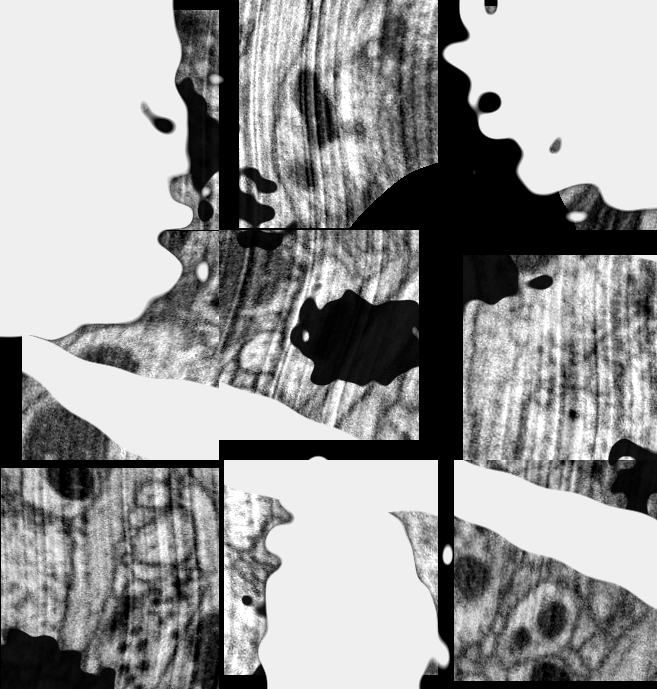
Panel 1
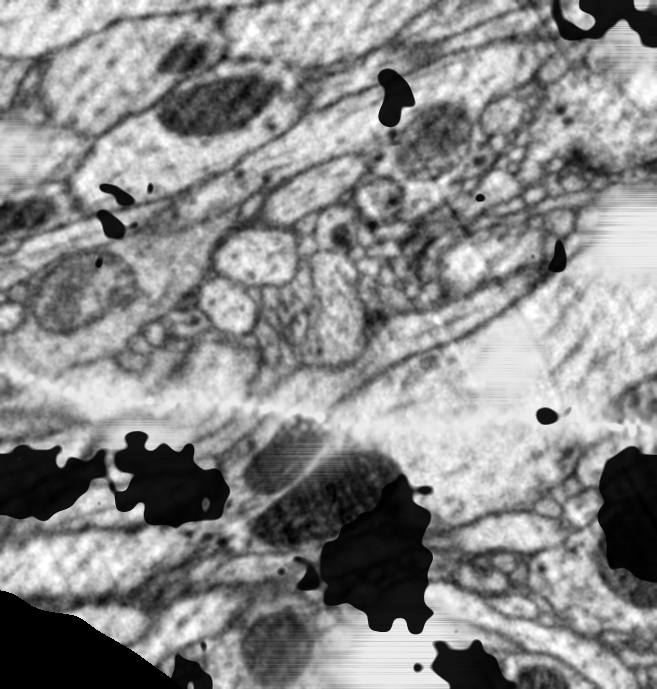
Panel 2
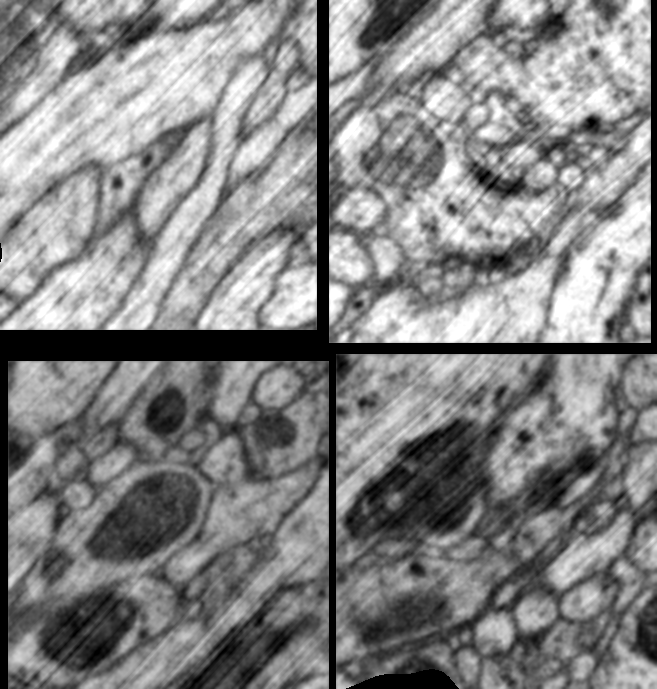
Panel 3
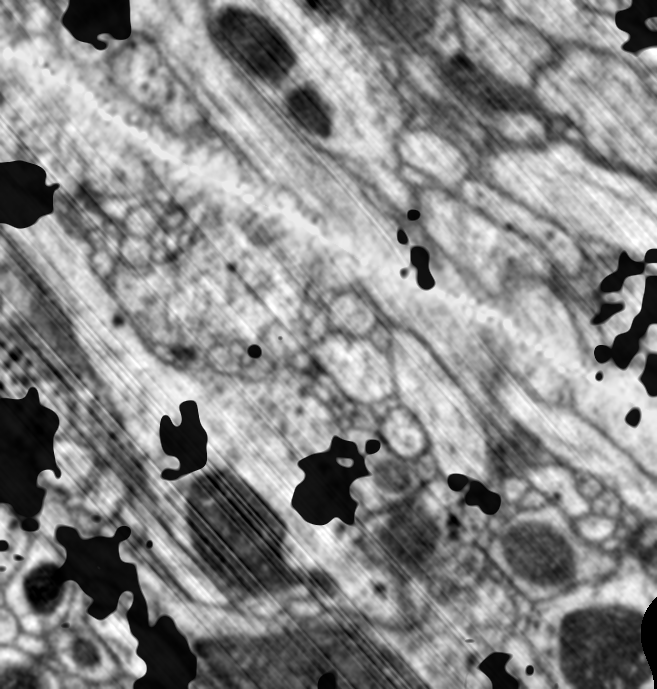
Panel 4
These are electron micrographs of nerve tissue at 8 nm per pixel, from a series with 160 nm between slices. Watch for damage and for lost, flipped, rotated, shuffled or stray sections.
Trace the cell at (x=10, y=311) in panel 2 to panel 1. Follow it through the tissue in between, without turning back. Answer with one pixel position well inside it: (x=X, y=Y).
(x=374, y=290)

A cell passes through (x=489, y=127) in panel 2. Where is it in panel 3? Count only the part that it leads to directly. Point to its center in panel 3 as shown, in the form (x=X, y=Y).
(x=444, y=100)

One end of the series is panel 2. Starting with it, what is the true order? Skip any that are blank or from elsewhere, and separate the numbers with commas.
2, 3, 4, 1

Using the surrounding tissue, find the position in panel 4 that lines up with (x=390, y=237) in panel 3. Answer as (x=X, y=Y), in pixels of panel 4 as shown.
(x=294, y=308)

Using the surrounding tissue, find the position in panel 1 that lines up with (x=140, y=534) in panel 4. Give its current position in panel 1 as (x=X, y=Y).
(x=176, y=477)

